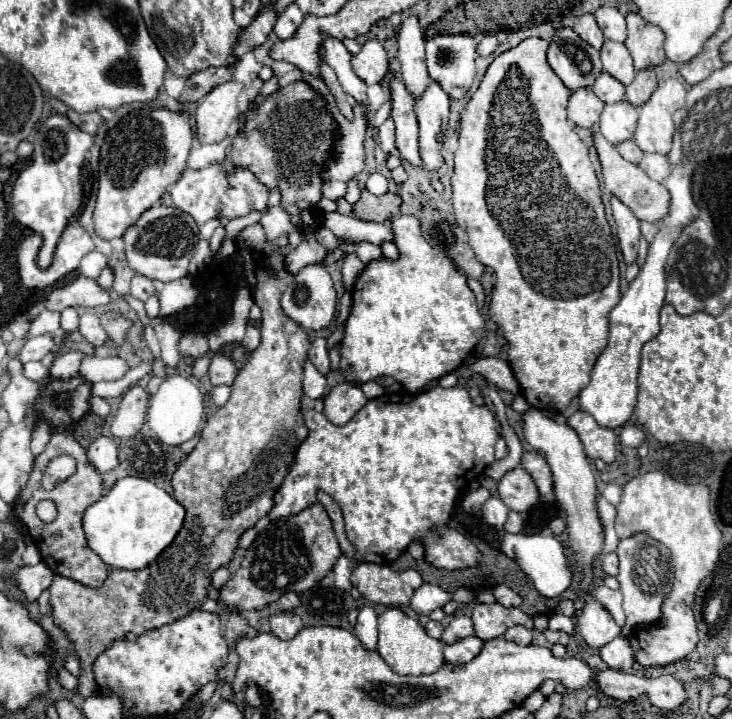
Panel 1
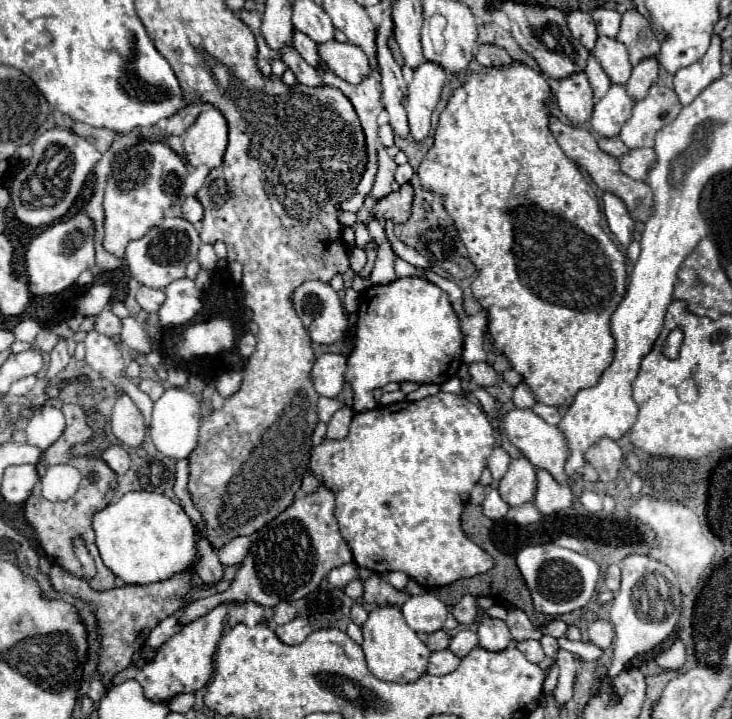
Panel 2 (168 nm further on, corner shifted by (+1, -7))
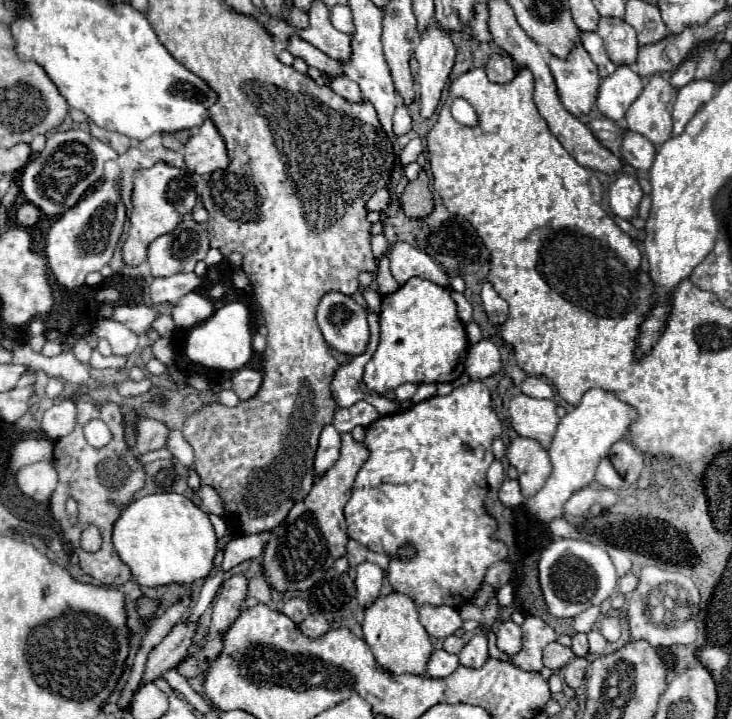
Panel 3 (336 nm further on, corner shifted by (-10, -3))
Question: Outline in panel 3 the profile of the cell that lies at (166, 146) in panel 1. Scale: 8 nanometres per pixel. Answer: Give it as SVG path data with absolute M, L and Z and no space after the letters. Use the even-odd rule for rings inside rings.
M163 162L153 168L137 172L135 190L133 190L133 214L131 214L131 230L129 238L123 246L123 260L127 266L139 266L147 260L149 244L163 234L175 230L175 226L183 220L185 214L193 210L197 202L195 180L185 168L171 168Z

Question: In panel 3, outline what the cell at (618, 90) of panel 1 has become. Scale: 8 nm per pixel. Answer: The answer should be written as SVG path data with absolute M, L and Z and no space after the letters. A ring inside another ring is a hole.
M581 30L581 32L579 32L579 38L581 38L583 48L589 52L591 60L597 64L597 68L599 68L599 76L601 76L601 78L607 78L609 74L613 74L617 66L609 60L607 50L605 50L605 44L603 44L603 40L599 38L599 34L597 34L597 32L587 34L587 32Z

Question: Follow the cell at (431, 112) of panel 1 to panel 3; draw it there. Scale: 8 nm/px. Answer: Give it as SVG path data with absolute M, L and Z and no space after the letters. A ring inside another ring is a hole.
M435 22L421 32L421 38L415 46L415 58L419 62L417 84L421 100L421 116L431 118L435 112L443 86L449 78L451 66L455 62L455 46L449 32L439 28Z

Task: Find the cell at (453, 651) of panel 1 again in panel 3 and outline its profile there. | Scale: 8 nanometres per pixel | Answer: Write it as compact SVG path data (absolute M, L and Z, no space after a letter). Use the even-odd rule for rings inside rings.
M433 650L427 662L425 676L427 678L447 678L449 674L457 670L457 666L459 666L459 658L455 654L449 654L445 650Z

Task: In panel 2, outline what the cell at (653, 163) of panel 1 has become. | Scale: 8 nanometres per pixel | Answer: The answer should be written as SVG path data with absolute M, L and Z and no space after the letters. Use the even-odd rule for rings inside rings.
M638 148L620 158L620 168L634 180L646 180L652 162L656 162L656 152L652 148Z

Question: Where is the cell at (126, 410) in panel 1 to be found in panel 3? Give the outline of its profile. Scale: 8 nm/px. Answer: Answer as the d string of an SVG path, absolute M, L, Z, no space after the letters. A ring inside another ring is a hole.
M139 418L137 424L137 452L145 454L151 450L159 450L165 446L169 438L169 428L163 422L151 418Z

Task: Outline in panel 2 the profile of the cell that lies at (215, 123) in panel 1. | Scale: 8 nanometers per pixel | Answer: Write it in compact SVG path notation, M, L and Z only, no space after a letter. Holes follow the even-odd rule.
M214 106L200 112L196 122L184 134L186 160L192 166L200 164L208 168L220 166L226 144L228 144L228 122L224 114Z

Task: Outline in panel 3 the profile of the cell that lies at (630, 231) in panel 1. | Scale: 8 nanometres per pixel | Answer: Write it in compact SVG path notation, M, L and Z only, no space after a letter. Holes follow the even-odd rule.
M619 174L617 180L609 186L609 206L615 216L621 216L625 220L637 216L641 198L643 198L643 192L635 176Z

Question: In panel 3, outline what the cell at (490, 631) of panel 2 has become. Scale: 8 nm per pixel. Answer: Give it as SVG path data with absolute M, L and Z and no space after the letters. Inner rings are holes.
M511 620L501 622L497 628L497 646L501 652L505 652L509 656L517 654L523 646L521 644L521 628Z

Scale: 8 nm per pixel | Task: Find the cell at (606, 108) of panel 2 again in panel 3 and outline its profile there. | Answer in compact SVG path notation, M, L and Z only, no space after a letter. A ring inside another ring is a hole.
M617 66L617 70L599 84L597 108L603 116L621 122L631 102L641 94L643 86L645 80L635 74L631 66Z

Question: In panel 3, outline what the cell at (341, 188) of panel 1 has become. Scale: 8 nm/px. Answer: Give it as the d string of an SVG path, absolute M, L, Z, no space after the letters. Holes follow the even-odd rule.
M387 188L383 190L377 190L371 200L367 202L367 210L377 210L377 212L383 212L387 206L391 204L391 192Z

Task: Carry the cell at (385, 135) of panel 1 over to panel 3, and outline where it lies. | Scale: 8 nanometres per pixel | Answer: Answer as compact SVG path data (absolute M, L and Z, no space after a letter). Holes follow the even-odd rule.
M399 104L397 110L395 110L395 116L393 116L393 130L397 136L401 134L407 134L411 130L411 116L409 116L409 110L405 104Z

